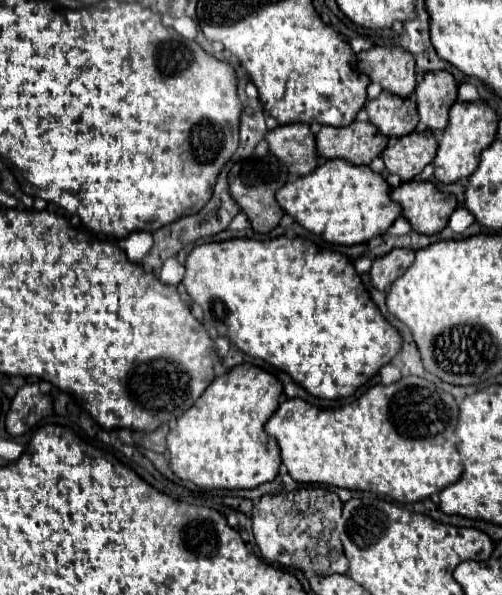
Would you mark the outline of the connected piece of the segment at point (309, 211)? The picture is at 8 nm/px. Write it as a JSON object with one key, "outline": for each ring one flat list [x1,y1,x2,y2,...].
{"outline":[[326,160,312,174,280,188,276,200,306,230,322,236,326,242,344,246,364,244,378,234,386,234,402,212,390,198,390,186,382,174,372,172,370,166,356,166,346,160]]}

